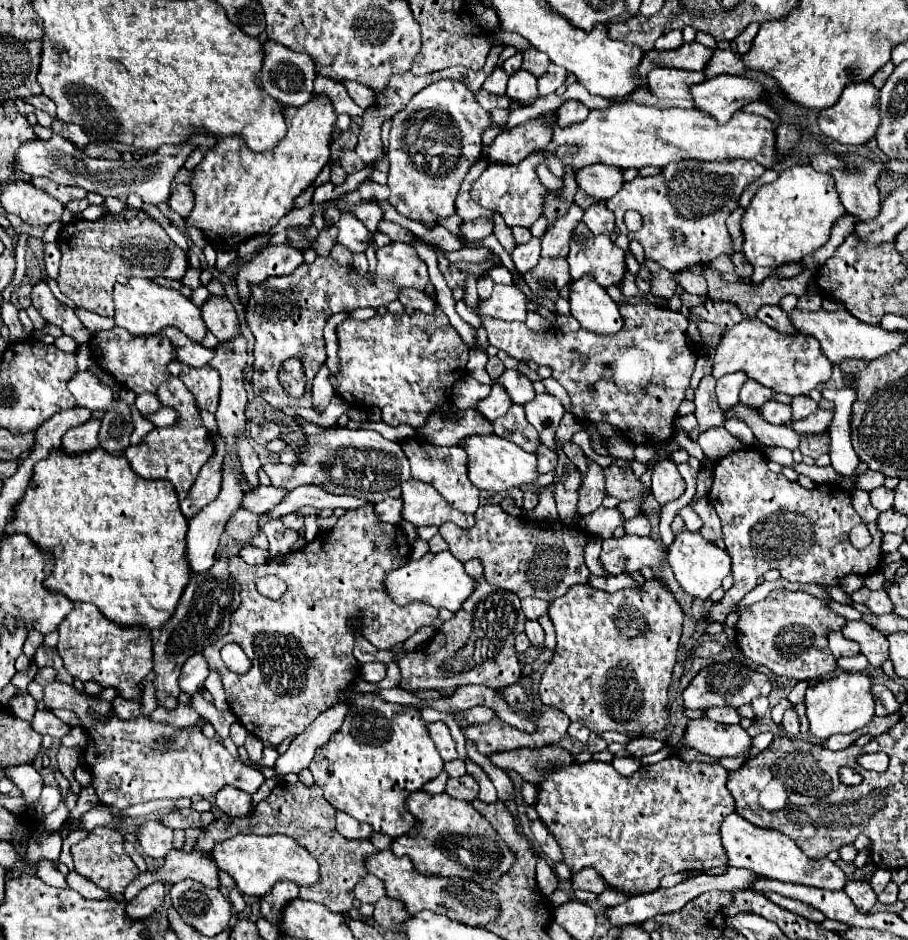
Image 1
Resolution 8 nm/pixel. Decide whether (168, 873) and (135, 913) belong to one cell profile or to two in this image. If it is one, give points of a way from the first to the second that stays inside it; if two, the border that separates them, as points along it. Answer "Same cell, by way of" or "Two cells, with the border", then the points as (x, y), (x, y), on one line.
Two cells, with the border (126, 902), (134, 900), (145, 888), (147, 888), (147, 886), (150, 886), (151, 884), (163, 883), (165, 885)

